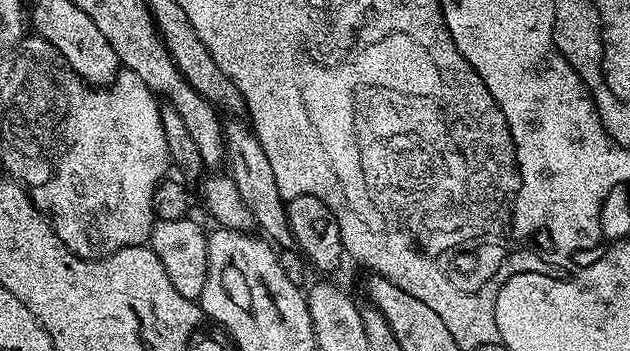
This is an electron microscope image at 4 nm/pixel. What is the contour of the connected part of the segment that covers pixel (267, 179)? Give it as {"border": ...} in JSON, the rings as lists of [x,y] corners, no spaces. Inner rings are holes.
{"border":[[[243,120],[228,121],[223,127],[226,173],[230,174],[233,184],[237,184],[237,192],[241,192],[241,200],[245,200],[245,208],[249,208],[258,233],[276,247],[290,247],[293,239],[287,219],[287,202],[277,188],[269,156],[265,156],[265,148],[261,148],[250,125],[246,121],[239,121]]]}

